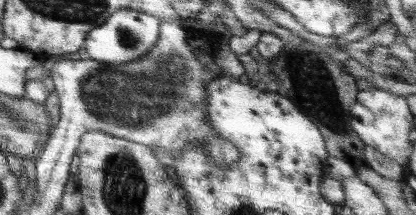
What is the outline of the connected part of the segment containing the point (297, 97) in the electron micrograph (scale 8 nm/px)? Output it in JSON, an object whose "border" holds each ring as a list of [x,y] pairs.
{"border":[[[310,42],[286,44],[278,56],[271,59],[258,56],[256,60],[250,53],[241,54],[237,58],[245,68],[250,85],[254,84],[261,91],[274,88],[278,94],[290,98],[296,106],[300,106],[298,109],[302,114],[310,116],[318,130],[321,130],[329,155],[348,162],[354,169],[362,166],[368,168],[366,156],[363,154],[365,144],[350,126],[350,109],[357,101],[359,90],[356,90],[354,78],[346,70],[342,70],[342,64],[330,60],[330,88],[328,88],[328,56],[318,45]]]}

